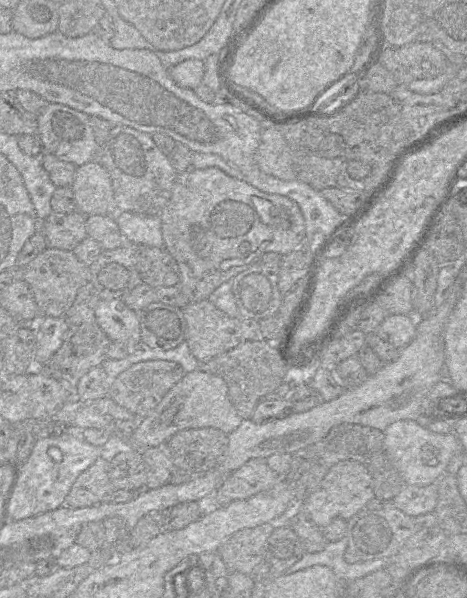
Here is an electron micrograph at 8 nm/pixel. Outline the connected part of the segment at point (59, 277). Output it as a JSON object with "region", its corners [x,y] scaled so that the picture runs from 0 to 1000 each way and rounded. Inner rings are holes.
{"region":[[[99,415],[51,445],[49,463],[71,490],[90,530],[139,530],[169,483],[193,470],[193,452],[156,420]]]}

